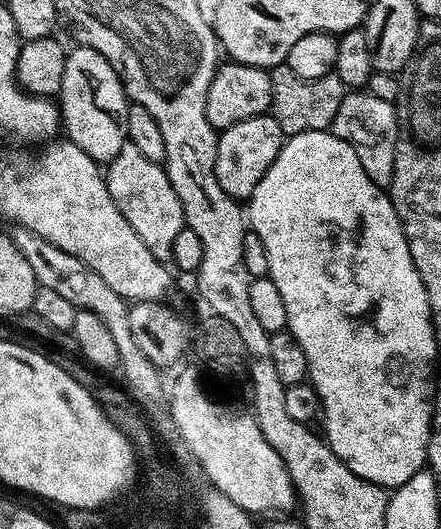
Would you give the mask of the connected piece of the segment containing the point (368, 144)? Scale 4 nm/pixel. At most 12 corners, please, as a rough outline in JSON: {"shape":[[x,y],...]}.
{"shape":[[347,92],[330,131],[357,152],[373,184],[390,187],[394,102]]}

